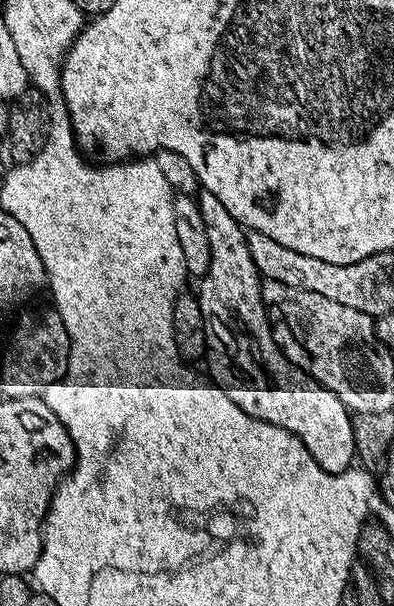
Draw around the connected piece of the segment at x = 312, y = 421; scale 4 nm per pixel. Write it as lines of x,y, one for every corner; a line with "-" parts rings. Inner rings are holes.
201,189
198,194
202,220
206,224
206,236
210,236
210,268
203,278
199,279
198,297
202,316
204,317
204,331
208,348
206,363
211,381
217,386
223,386
224,391
250,416
262,420
266,424
274,424
278,428
286,428
294,436
298,436
306,444
310,456
326,472
340,474
349,469
357,461
356,445
354,444
354,428
352,427
353,415
347,406
338,400
330,388
326,388
318,380
314,380
307,369
301,368
285,351
278,348
272,335
272,325
268,319
268,310
262,300
260,287
262,275
260,269
254,264
254,256
250,256
248,247
248,234
245,227
226,212
226,204
218,200
206,189

